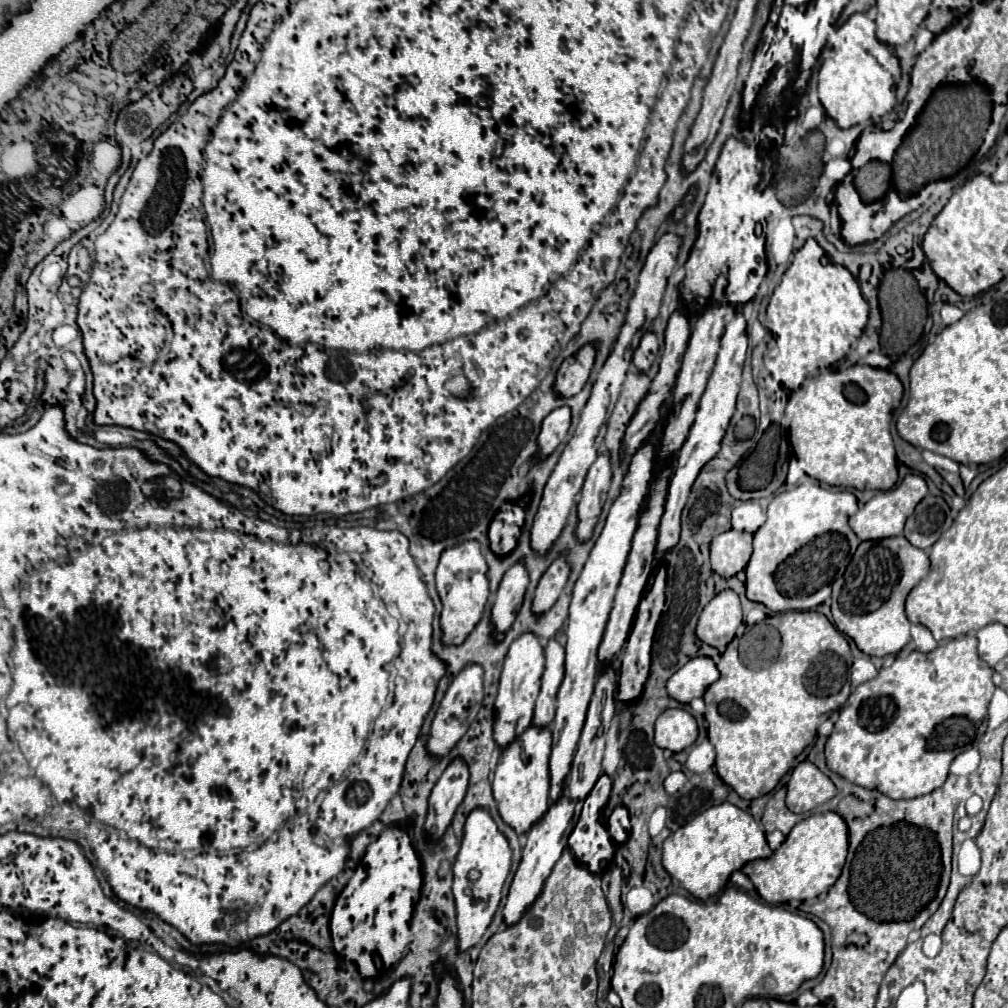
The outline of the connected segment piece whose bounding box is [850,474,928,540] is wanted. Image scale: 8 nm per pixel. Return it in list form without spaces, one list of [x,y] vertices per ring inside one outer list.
[[[908,474],[900,486],[876,494],[872,500],[868,500],[854,516],[850,516],[850,528],[860,540],[880,540],[880,538],[890,538],[890,536],[900,536],[904,530],[904,524],[908,516],[914,512],[916,504],[928,494],[926,480],[918,474]]]

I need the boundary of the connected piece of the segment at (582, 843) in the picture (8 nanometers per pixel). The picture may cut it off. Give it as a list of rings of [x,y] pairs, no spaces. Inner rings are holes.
[[[602,774],[598,778],[598,782],[594,784],[592,792],[586,796],[580,818],[578,818],[572,834],[568,836],[568,846],[574,852],[574,856],[578,856],[578,860],[582,864],[586,864],[590,868],[590,872],[594,872],[594,874],[604,874],[614,860],[614,842],[610,840],[610,834],[606,830],[606,820],[604,820],[604,806],[608,802],[610,790],[612,790],[612,780],[608,774]]]

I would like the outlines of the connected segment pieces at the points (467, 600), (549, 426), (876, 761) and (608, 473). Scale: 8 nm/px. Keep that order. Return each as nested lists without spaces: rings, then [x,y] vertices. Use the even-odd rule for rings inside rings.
[[[466,540],[454,548],[446,548],[442,552],[440,564],[436,568],[436,586],[442,600],[442,632],[446,644],[462,644],[466,636],[474,630],[478,620],[486,610],[486,602],[490,596],[488,586],[488,564],[480,550],[478,540]]]
[[[560,406],[552,410],[546,420],[542,422],[542,430],[538,436],[538,446],[540,446],[540,456],[546,458],[548,454],[554,452],[554,448],[564,440],[572,420],[572,410],[568,406]]]
[[[918,624],[912,628],[912,640],[920,652],[930,654],[912,652],[906,658],[896,658],[896,662],[882,668],[876,678],[860,684],[850,694],[848,706],[844,704],[840,710],[834,732],[826,742],[826,764],[832,772],[838,772],[852,784],[878,790],[894,800],[930,794],[946,782],[950,762],[960,752],[976,746],[984,736],[988,704],[994,694],[994,670],[978,656],[976,636],[960,636],[938,646],[932,632]]]
[[[610,452],[598,454],[596,462],[586,474],[586,482],[582,486],[582,498],[578,502],[578,540],[584,542],[592,536],[594,524],[598,520],[598,514],[604,506],[608,488],[612,480],[612,464],[610,464]]]

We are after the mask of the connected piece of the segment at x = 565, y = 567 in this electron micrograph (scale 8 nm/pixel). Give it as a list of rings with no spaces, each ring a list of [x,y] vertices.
[[[560,554],[550,564],[550,568],[544,572],[544,576],[538,582],[538,588],[536,588],[536,594],[534,594],[534,604],[532,604],[534,612],[550,610],[550,606],[558,600],[568,576],[570,576],[568,558],[566,558],[566,554]]]

